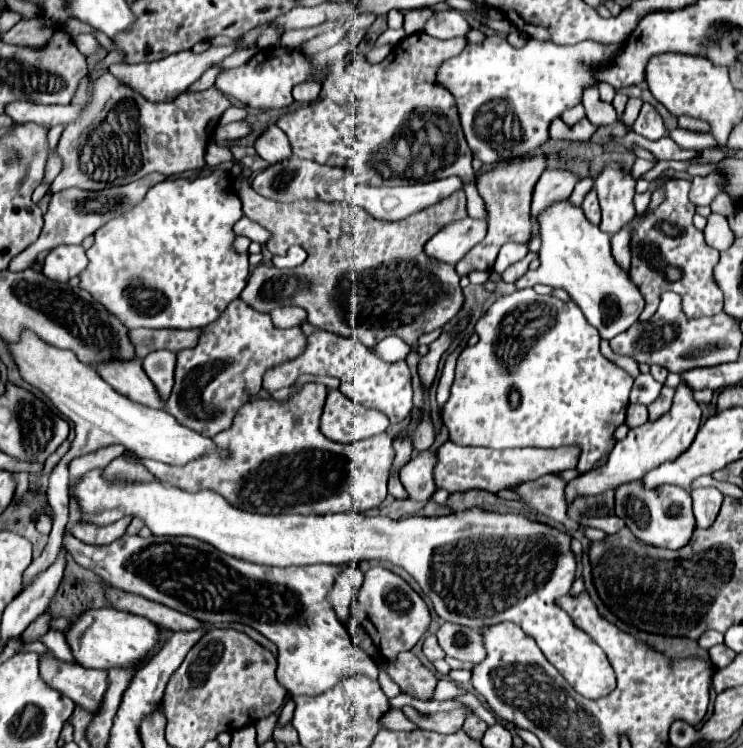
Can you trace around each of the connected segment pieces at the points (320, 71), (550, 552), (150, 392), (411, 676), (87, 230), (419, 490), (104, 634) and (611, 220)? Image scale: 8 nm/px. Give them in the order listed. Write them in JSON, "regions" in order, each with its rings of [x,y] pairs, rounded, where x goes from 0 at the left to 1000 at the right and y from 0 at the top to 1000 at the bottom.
{"regions":[[[[377,66],[371,76],[339,76],[331,87],[318,92],[301,92],[291,103],[291,119],[301,127],[320,132],[323,138],[342,143],[342,146],[385,146],[396,138],[393,119],[409,108],[428,108],[433,111],[444,98],[444,90],[425,90],[417,74],[406,71],[404,66]]],[[[127,627],[108,638],[108,646],[94,659],[102,662],[110,680],[110,694],[145,702],[162,691],[178,689],[197,697],[207,715],[253,715],[269,723],[288,729],[293,737],[307,739],[312,745],[350,753],[350,755],[369,755],[369,758],[388,758],[388,755],[423,755],[423,753],[441,753],[441,755],[468,755],[479,750],[495,747],[520,747],[530,755],[544,758],[568,785],[568,790],[581,801],[584,817],[592,828],[608,830],[624,838],[646,841],[657,836],[668,836],[676,830],[686,830],[700,836],[711,849],[716,849],[738,878],[738,884],[754,897],[754,902],[783,929],[791,934],[808,934],[818,929],[826,916],[829,905],[824,900],[824,889],[818,878],[791,849],[786,849],[778,838],[773,838],[764,820],[748,811],[748,801],[762,795],[773,777],[775,750],[767,737],[767,715],[732,702],[716,699],[703,689],[673,689],[673,686],[654,686],[654,683],[622,683],[606,686],[595,691],[546,691],[546,694],[522,694],[522,691],[490,691],[485,686],[452,686],[452,689],[347,689],[334,686],[312,678],[296,662],[285,656],[266,656],[253,659],[231,648],[221,648],[215,643],[205,646],[164,646],[164,643],[145,643],[137,638],[137,627]]],[[[188,480],[140,483],[140,485],[132,485],[132,491],[127,491],[127,493],[162,528],[167,528],[183,539],[207,544],[207,547],[218,547],[221,539],[210,528],[205,509],[199,509]]],[[[552,870],[538,873],[530,892],[520,889],[520,900],[530,908],[541,926],[565,937],[579,937],[590,913],[590,905],[573,894]]],[[[205,231],[205,234],[197,234],[186,242],[180,242],[180,245],[172,245],[172,247],[164,247],[164,250],[148,250],[148,253],[140,253],[140,255],[113,255],[113,253],[100,250],[100,253],[86,253],[81,258],[73,258],[70,266],[67,266],[65,282],[59,287],[59,306],[54,311],[54,320],[48,325],[43,325],[43,330],[38,330],[27,341],[22,341],[22,346],[16,346],[11,360],[16,360],[16,362],[38,360],[48,349],[51,338],[67,336],[78,328],[108,328],[110,320],[118,317],[118,314],[127,314],[132,309],[132,303],[137,303],[148,293],[167,287],[170,282],[183,277],[194,266],[199,253],[207,250],[210,245],[221,242],[221,239],[223,237],[215,234],[215,231]]],[[[568,603],[538,630],[538,643],[555,670],[576,670],[587,656],[581,638],[587,619],[587,603]]],[[[153,811],[118,814],[97,825],[92,841],[86,844],[89,860],[97,870],[97,878],[110,892],[124,894],[151,894],[151,892],[175,892],[191,884],[213,860],[213,838],[194,825],[183,825],[172,817],[159,817]]],[[[818,218],[802,239],[802,258],[810,277],[808,306],[818,314],[832,311],[851,287],[856,287],[851,263],[853,263],[856,239],[848,229],[840,229],[837,218]]]]}

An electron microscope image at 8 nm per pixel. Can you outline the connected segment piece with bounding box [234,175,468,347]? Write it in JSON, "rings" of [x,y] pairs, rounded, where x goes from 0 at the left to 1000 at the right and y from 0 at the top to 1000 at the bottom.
{"rings":[[[320,234],[315,239],[315,255],[328,274],[328,287],[363,309],[365,318],[357,326],[361,334],[371,334],[373,341],[373,337],[381,337],[384,332],[392,329],[392,324],[406,325],[406,329],[415,328],[409,329],[410,334],[415,330],[413,346],[398,360],[345,357],[336,365],[334,381],[328,384],[323,400],[328,400],[339,413],[350,418],[363,418],[371,410],[401,408],[415,418],[415,429],[423,437],[444,443],[444,445],[452,443],[458,448],[476,451],[493,464],[509,459],[511,453],[522,448],[536,448],[549,461],[560,461],[568,445],[576,445],[592,434],[600,434],[622,413],[624,392],[616,381],[619,376],[616,365],[611,362],[608,354],[598,354],[576,344],[571,338],[571,328],[598,301],[614,293],[624,293],[630,287],[624,255],[616,255],[614,261],[606,261],[603,266],[595,266],[592,271],[573,277],[571,282],[555,285],[552,290],[536,293],[536,295],[503,293],[490,279],[474,277],[466,269],[460,271],[420,271],[420,269],[371,271],[366,266],[347,261],[336,250],[328,234]]]}

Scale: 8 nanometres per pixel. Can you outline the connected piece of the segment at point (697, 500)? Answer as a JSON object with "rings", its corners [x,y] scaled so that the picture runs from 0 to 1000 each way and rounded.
{"rings":[[[950,651],[950,654],[934,654],[929,662],[931,662],[931,672],[934,672],[937,702],[956,705],[969,683],[972,659],[964,651]]]}

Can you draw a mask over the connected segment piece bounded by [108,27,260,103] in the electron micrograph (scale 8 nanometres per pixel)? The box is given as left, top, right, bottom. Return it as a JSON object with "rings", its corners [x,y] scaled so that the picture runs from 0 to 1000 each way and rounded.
{"rings":[[[342,39],[339,44],[318,52],[318,60],[315,63],[283,63],[280,68],[264,74],[258,68],[242,68],[237,74],[229,74],[223,79],[215,79],[215,82],[205,82],[205,84],[186,84],[186,87],[171,86],[151,86],[147,88],[145,95],[162,108],[167,111],[170,116],[186,122],[194,132],[199,135],[231,135],[237,132],[242,124],[248,124],[280,90],[285,90],[285,84],[293,84],[299,82],[304,74],[315,71],[318,66],[323,66],[326,60],[334,60],[334,63],[342,63],[345,60],[345,52],[347,52],[347,39]]]}

